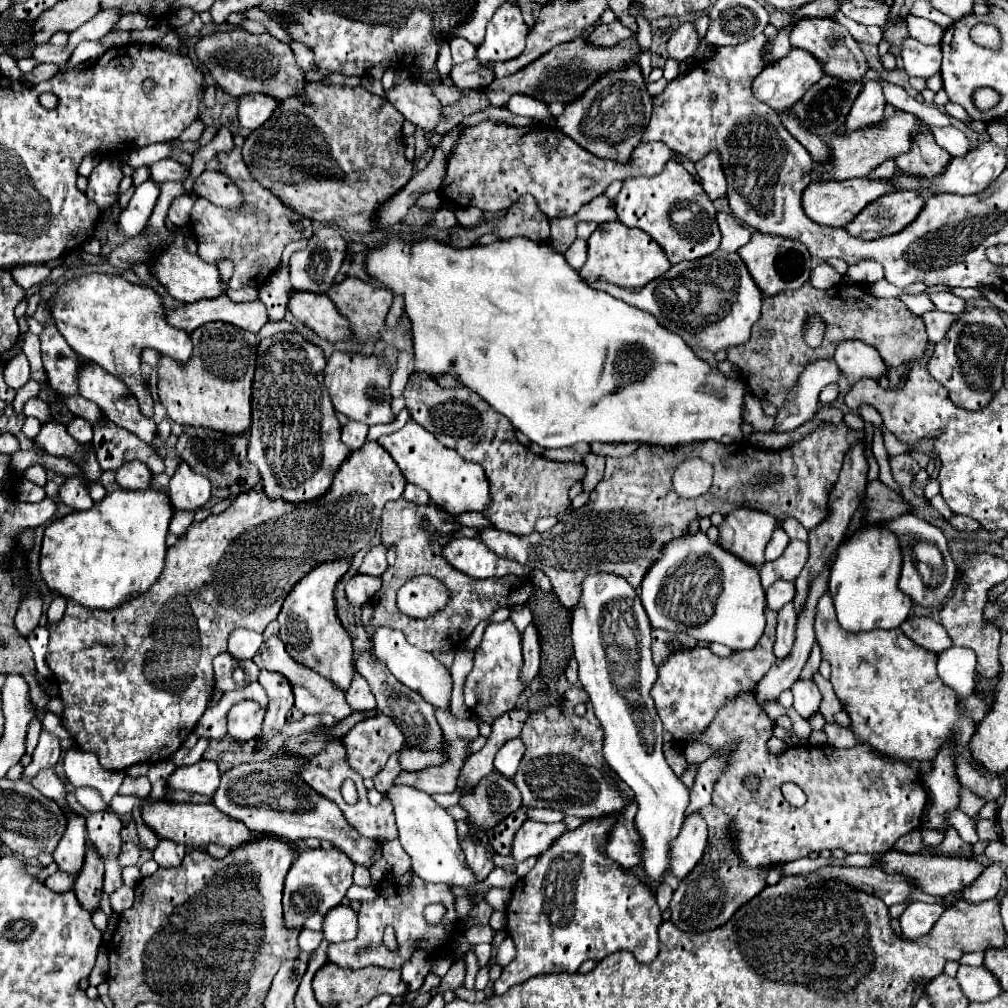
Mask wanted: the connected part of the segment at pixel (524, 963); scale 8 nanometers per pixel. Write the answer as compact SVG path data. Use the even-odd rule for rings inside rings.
M609 816L589 818L575 830L567 830L565 836L559 836L549 850L545 850L535 868L523 876L515 888L511 902L507 906L507 932L513 936L517 946L515 960L503 968L501 978L493 984L495 994L503 994L511 986L525 982L533 976L547 972L577 972L585 960L599 962L605 956L629 950L637 954L637 960L649 964L657 956L657 928L661 924L661 910L655 902L653 890L633 872L613 864L609 856L601 856L601 840L605 840L605 832L609 832Z

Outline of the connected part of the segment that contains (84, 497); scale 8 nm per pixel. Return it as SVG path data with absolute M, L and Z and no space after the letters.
M67 478L59 494L61 494L61 502L71 506L73 510L89 510L93 506L87 486L81 478Z

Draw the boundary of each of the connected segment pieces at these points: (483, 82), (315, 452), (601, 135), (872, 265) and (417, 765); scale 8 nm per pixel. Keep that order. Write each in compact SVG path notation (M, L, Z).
M477 58L451 66L451 78L459 88L481 88L493 82L493 74L477 64Z
M279 332L259 342L249 460L259 468L267 496L287 502L319 498L329 490L337 468L351 452L339 438L341 424L323 384L323 370L323 350L299 332Z
M633 62L629 68L621 68L621 72L609 72L609 76L601 76L601 80L597 80L597 84L593 84L593 88L581 96L581 100L567 104L563 114L557 116L557 126L587 152L613 162L627 162L633 148L641 144L651 110L653 98L647 92L647 82L639 64Z
M867 260L867 262L861 262L861 264L849 266L847 276L853 278L855 282L859 282L859 284L871 284L871 282L877 282L877 280L883 278L883 268L881 268L881 264Z
M447 744L439 750L433 750L433 752L423 752L419 748L413 748L413 750L403 750L401 756L399 756L399 764L403 770L423 770L427 766L433 766L433 764L441 764L447 756Z

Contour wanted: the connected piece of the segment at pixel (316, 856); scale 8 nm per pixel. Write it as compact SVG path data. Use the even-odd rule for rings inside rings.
M303 850L297 860L291 864L285 878L283 890L283 918L287 928L303 928L303 922L313 912L325 914L331 908L339 906L347 888L353 884L355 864L345 854L335 854L335 850Z

